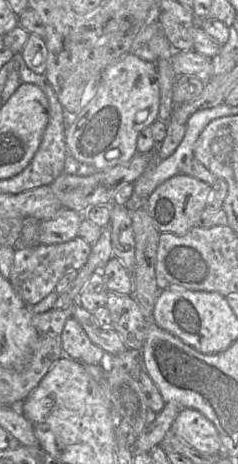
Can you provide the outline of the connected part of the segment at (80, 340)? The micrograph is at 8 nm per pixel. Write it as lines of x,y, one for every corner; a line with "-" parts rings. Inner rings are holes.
70,318
66,321
61,333
61,342
66,356
81,363
100,363
107,371
113,369
113,355
94,344
75,319

